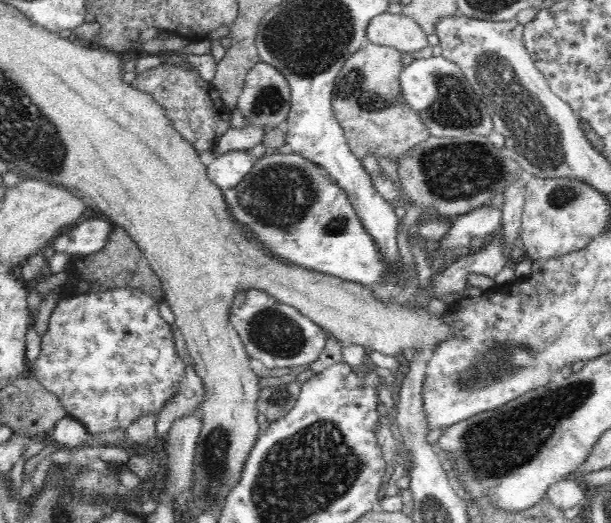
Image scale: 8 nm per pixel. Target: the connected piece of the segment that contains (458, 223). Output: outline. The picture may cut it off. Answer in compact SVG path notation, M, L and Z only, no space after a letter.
M492 206L473 210L469 214L452 219L449 232L439 241L439 250L442 250L446 257L453 259L452 252L459 248L470 247L473 238L489 238L496 235L501 228L502 212Z

